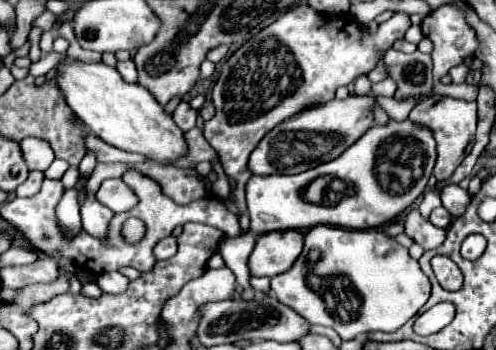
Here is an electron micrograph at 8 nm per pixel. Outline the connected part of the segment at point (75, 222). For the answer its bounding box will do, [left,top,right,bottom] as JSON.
[57,177,85,235]

